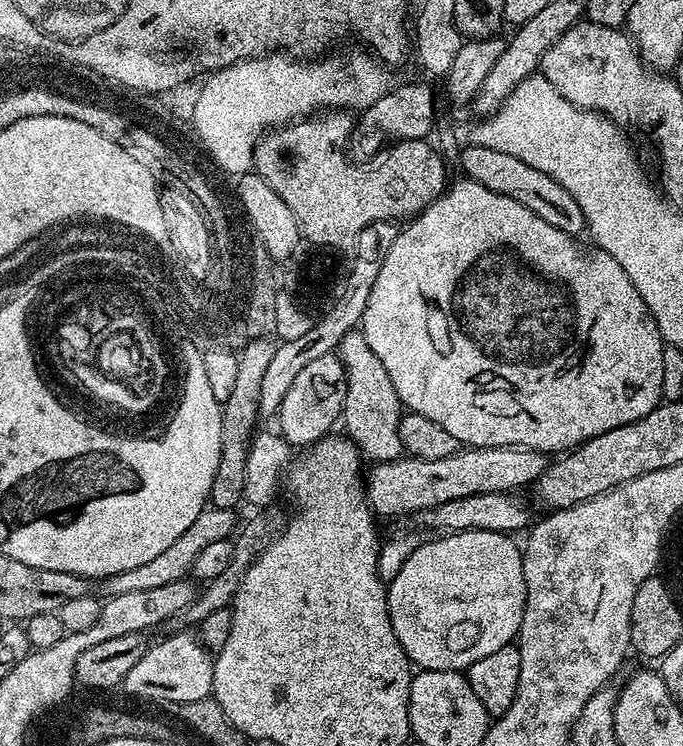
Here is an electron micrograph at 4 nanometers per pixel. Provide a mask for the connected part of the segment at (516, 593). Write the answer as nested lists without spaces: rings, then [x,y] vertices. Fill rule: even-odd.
[[[466,530],[432,539],[436,540],[417,543],[414,554],[402,562],[402,570],[387,581],[390,622],[402,650],[417,669],[458,672],[519,637],[526,606],[524,554],[521,545],[515,544],[512,541],[515,539],[506,532]]]

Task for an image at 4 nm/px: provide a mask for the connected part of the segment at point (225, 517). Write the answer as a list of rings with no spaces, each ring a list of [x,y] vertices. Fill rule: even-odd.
[[[206,506],[200,511],[198,518],[194,518],[194,522],[190,522],[190,527],[168,549],[162,550],[162,554],[157,554],[152,561],[145,562],[142,566],[134,566],[134,570],[122,570],[122,574],[110,574],[103,577],[99,581],[101,592],[99,595],[107,598],[114,594],[126,594],[133,590],[150,590],[157,586],[167,586],[170,582],[185,579],[198,558],[198,554],[202,554],[202,550],[206,546],[210,546],[210,542],[227,540],[237,531],[236,514],[231,508]]]

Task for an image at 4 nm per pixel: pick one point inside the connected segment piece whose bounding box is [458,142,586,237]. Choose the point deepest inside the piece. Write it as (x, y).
(506, 175)

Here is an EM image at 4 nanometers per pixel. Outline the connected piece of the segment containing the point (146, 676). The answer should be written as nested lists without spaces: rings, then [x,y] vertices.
[[[176,630],[173,636],[153,643],[138,658],[138,663],[126,674],[122,685],[132,696],[140,700],[161,700],[164,704],[183,706],[190,702],[207,700],[212,696],[212,679],[214,678],[213,653],[191,631]]]

